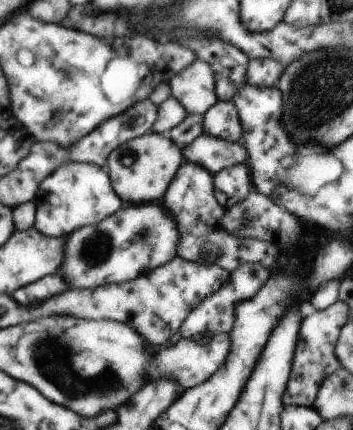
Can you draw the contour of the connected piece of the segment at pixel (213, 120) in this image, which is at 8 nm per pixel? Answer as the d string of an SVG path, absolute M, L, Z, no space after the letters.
M218 100L216 105L204 114L204 133L231 142L242 140L244 136L243 121L239 109L231 100Z

